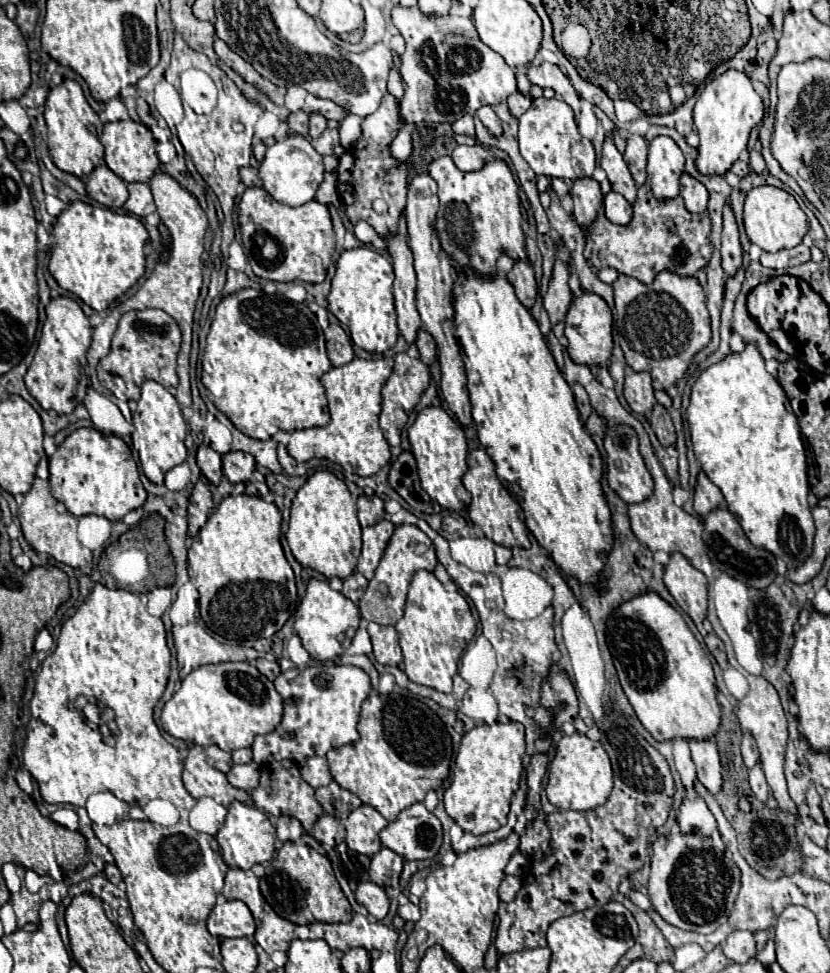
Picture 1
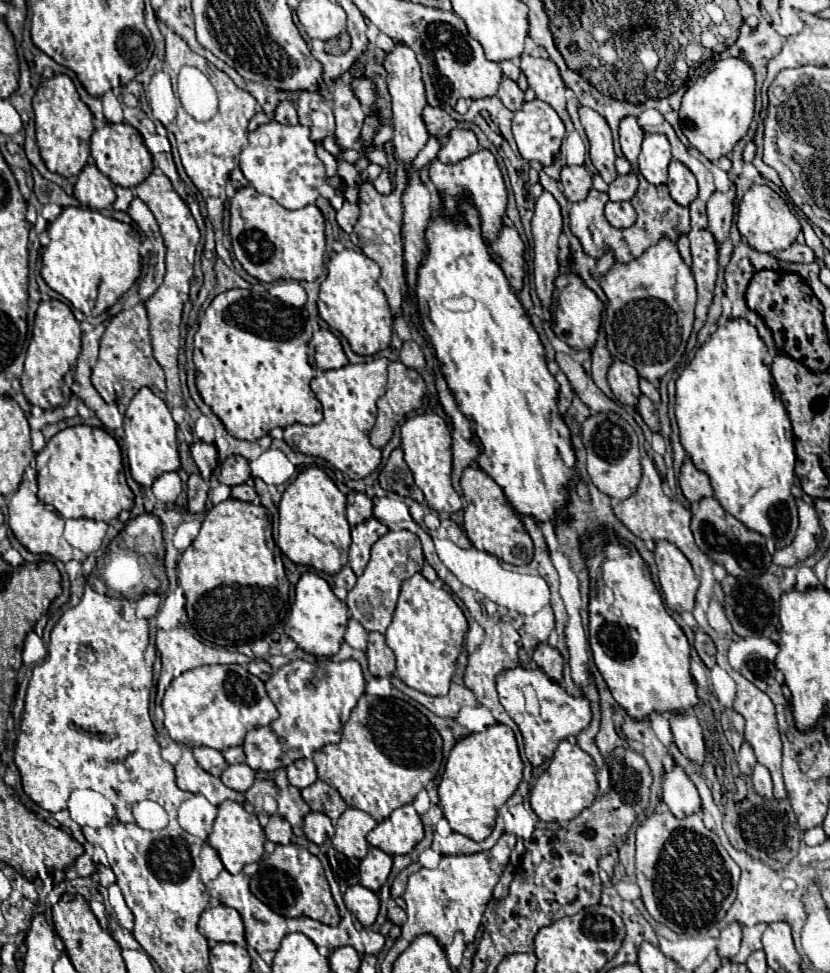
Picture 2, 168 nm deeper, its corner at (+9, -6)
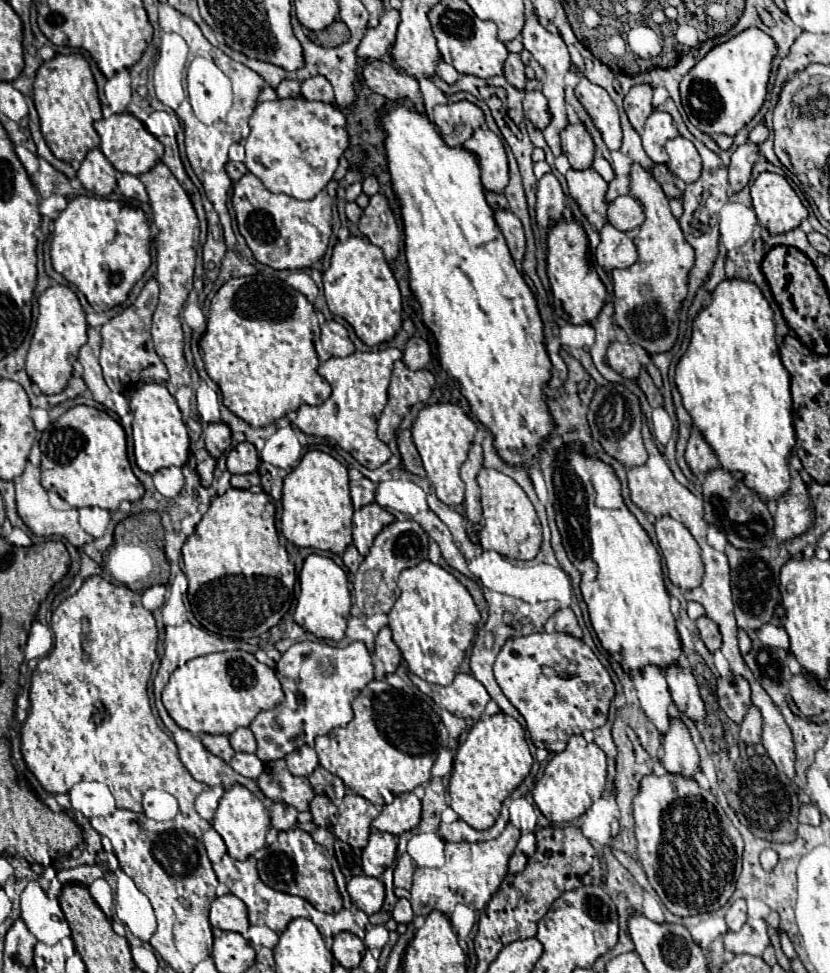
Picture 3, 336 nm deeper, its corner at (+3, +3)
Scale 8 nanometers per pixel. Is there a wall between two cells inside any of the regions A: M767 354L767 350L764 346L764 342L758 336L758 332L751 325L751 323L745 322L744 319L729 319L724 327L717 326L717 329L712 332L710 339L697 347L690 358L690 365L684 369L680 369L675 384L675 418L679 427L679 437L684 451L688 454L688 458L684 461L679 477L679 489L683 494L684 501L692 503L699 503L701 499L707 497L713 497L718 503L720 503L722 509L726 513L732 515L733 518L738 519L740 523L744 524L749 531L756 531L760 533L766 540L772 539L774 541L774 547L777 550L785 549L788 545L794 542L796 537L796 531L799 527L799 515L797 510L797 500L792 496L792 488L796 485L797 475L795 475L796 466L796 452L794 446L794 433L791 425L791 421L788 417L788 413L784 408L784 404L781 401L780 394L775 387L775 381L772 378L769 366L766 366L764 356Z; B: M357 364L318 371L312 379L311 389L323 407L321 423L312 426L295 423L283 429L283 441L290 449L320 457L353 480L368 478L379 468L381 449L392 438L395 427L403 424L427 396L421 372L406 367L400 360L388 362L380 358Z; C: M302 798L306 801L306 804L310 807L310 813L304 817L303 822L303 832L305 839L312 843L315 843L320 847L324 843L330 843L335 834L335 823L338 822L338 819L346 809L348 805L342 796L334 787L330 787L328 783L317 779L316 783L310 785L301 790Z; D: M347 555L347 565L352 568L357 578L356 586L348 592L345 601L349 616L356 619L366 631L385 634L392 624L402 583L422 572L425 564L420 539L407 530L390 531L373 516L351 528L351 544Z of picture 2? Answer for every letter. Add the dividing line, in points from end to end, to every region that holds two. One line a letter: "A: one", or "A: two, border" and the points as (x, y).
A: two, border (689, 457), (691, 462), (708, 477), (713, 496)
B: two, border (389, 362), (385, 391), (376, 401), (375, 420), (368, 433), (369, 442), (380, 449)
C: two, border (311, 811), (323, 812), (334, 824)
D: two, border (388, 531), (370, 548), (369, 559), (361, 573), (356, 577)

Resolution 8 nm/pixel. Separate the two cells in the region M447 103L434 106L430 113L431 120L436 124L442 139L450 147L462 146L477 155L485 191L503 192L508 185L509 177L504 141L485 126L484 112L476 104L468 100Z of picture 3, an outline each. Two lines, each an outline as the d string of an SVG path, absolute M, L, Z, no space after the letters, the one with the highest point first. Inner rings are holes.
M468 100L438 104L430 113L446 145L462 146L476 128L485 126L484 112Z
M481 126L462 144L479 159L485 191L503 192L508 185L509 168L503 142L492 130Z

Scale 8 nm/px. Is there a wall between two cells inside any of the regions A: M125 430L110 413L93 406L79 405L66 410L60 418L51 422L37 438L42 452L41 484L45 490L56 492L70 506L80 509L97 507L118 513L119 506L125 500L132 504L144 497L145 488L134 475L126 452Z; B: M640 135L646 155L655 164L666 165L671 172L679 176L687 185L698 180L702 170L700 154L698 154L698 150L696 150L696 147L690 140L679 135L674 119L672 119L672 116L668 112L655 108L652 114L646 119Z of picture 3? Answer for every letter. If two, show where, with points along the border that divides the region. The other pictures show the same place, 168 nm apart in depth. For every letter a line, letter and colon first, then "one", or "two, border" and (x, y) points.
A: one
B: two, border (679, 135), (671, 137), (664, 145), (668, 156), (666, 164)

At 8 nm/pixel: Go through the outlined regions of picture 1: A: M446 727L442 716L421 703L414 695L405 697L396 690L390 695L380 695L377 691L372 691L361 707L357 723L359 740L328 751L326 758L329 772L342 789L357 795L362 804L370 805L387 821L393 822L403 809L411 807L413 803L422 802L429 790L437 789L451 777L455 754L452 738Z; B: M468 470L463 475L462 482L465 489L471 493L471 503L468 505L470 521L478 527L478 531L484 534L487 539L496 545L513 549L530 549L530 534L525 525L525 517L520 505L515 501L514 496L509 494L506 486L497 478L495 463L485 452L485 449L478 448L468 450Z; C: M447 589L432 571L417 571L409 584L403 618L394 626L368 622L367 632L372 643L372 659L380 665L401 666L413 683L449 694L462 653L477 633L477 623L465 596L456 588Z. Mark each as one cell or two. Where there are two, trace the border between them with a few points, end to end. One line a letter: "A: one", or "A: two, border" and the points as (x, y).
A: one
B: one
C: two, border (394, 625), (402, 655), (401, 665)

